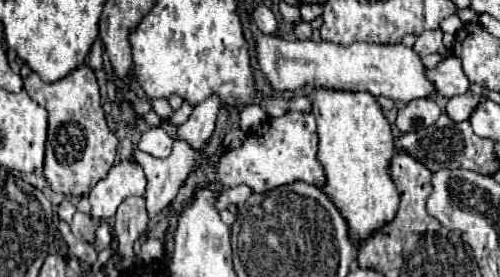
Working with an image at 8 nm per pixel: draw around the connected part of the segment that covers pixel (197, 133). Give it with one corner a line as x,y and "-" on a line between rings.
210,96
206,102
198,104
192,110
190,118
178,128
176,138
186,138
186,142
190,142
194,150
202,150
202,142
206,142
206,138
214,134
218,108
220,108
220,102
216,96

